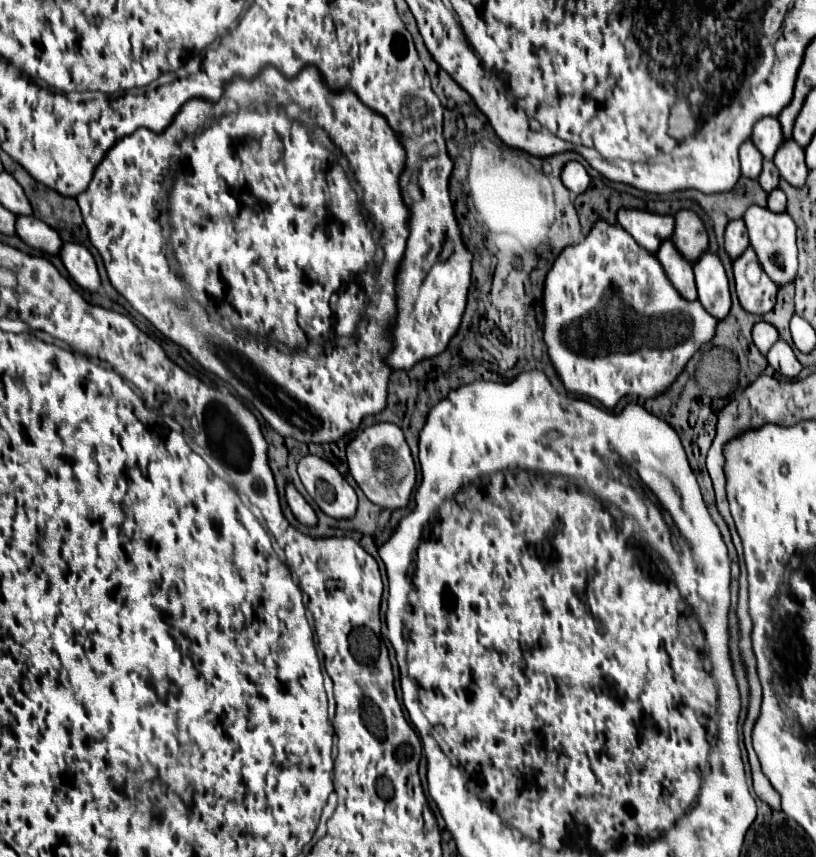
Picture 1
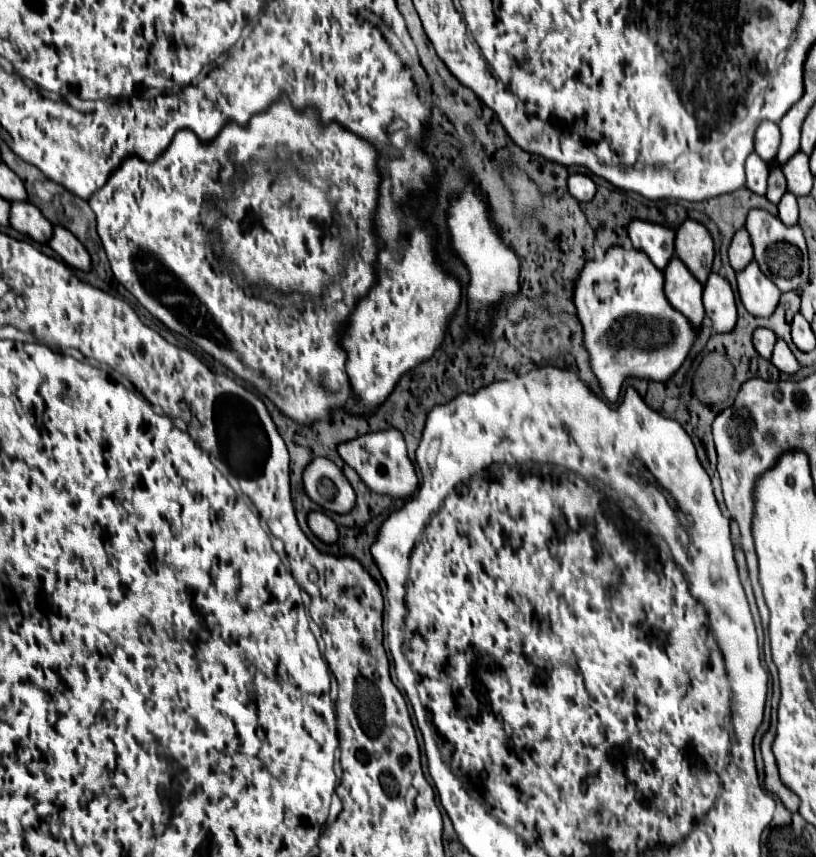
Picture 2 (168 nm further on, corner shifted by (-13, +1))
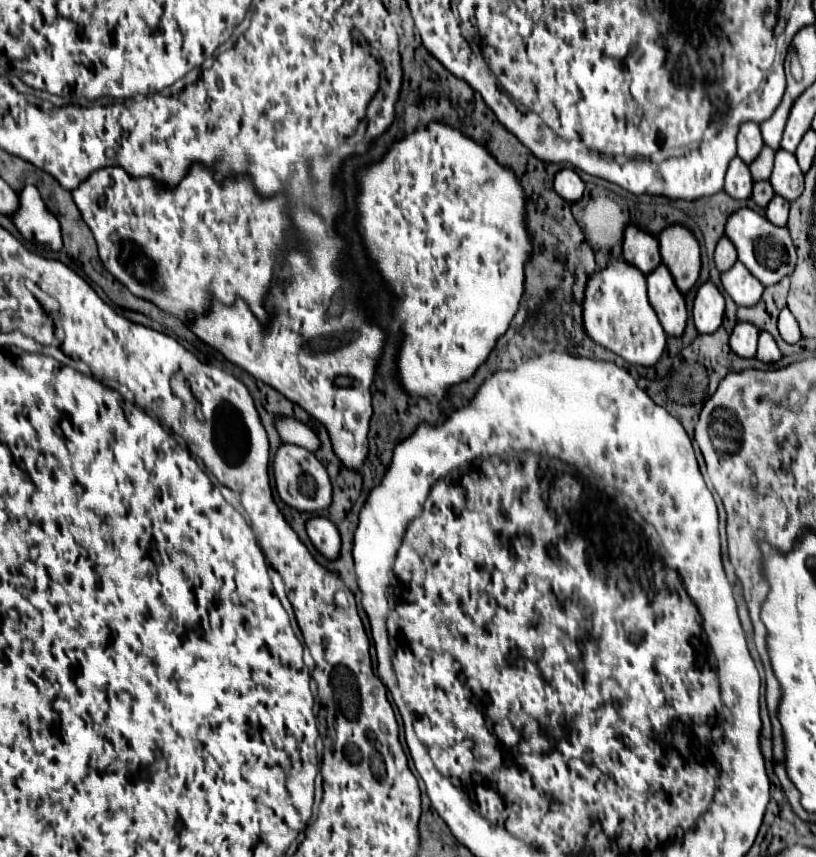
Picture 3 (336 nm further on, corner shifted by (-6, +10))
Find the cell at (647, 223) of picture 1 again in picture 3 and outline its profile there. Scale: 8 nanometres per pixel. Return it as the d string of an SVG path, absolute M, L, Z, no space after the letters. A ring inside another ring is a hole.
M628 226L624 234L624 260L630 266L636 266L642 270L644 276L648 276L652 270L660 266L660 250L658 240L636 226Z

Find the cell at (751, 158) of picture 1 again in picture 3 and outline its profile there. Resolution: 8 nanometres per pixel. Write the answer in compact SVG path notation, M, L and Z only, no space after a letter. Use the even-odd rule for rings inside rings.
M736 156L726 172L726 184L724 184L724 192L734 198L734 200L746 200L752 194L752 176L748 166Z

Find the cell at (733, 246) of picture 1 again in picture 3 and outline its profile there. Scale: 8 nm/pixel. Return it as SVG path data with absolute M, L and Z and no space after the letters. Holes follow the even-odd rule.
M720 238L718 246L716 246L716 252L714 252L714 264L718 268L718 272L726 272L734 266L736 262L736 250L734 246L730 244L728 238Z

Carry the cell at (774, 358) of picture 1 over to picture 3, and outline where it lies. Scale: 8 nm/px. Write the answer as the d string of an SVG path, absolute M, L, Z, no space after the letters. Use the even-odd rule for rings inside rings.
M760 332L758 336L758 352L756 352L756 358L760 362L778 362L782 358L774 338L768 334L768 332Z

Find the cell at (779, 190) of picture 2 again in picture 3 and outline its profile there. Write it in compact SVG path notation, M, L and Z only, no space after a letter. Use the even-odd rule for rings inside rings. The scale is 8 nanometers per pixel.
M756 182L754 184L754 192L752 192L752 200L758 204L758 206L766 206L774 196L774 190L770 186L770 182Z

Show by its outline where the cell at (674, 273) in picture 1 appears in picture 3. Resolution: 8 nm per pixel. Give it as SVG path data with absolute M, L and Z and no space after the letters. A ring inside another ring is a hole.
M660 264L654 272L646 276L648 282L648 300L654 312L658 314L658 320L668 336L682 336L686 326L686 304L684 296L678 294L678 288L674 286L674 280L670 278L670 272L664 264Z

